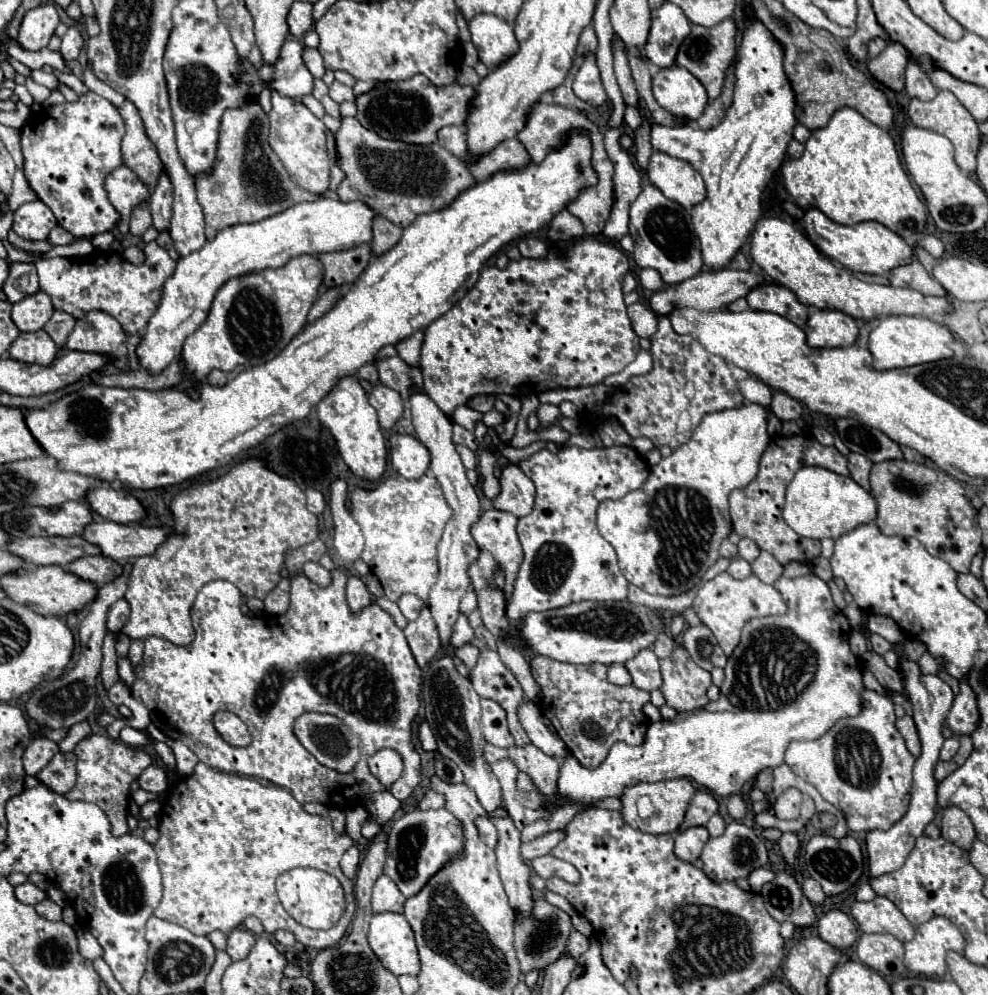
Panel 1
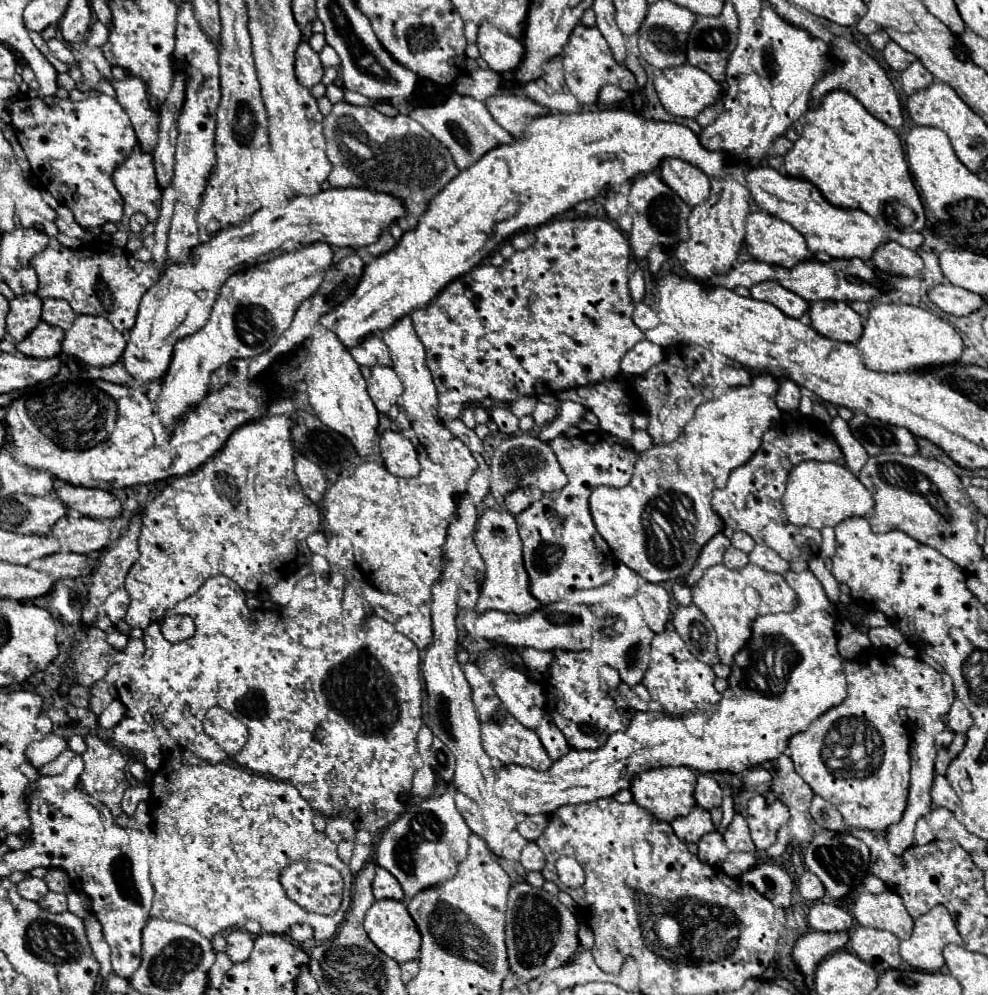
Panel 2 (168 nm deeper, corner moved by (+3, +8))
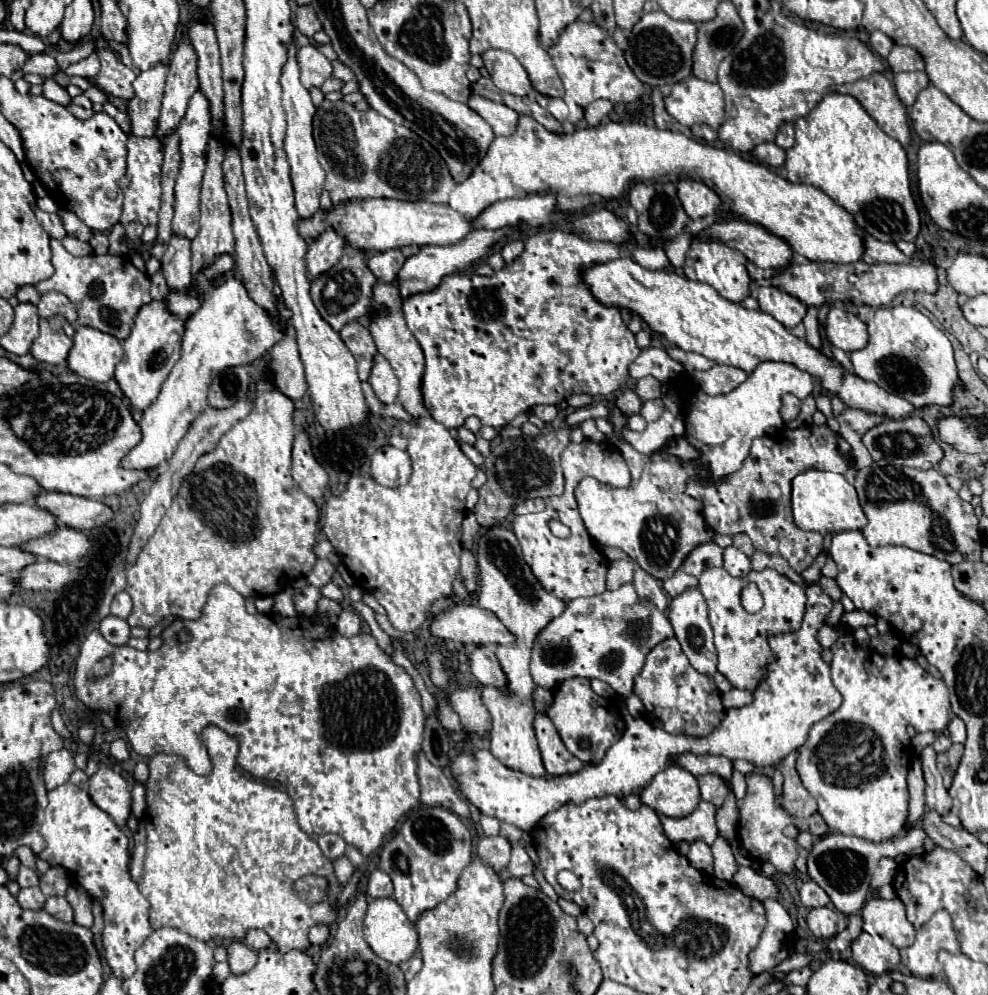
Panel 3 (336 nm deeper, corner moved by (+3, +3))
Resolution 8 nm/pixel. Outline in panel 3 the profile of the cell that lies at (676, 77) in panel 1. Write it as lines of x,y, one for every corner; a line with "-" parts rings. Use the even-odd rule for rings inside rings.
688,77
672,87
672,95
666,97
666,111
686,127
704,123
712,129
718,129
724,123
724,95
718,83
708,83
698,77

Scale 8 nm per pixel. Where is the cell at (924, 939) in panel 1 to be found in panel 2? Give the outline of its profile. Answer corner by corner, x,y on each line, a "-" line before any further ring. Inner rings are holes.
934,906
928,914
922,914
920,918
914,920
914,930
912,930
910,938
900,942
900,956
914,968
936,972
936,970
940,970
944,966
942,948
946,944
962,944
962,938
958,934
958,930
954,926
954,920
948,914
948,910
944,906

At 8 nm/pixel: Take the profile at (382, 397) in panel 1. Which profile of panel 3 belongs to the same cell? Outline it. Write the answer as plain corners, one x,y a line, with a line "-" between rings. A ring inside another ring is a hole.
380,353
374,355
374,367
372,367
372,373
370,373
368,383
372,385
374,393
378,395
378,399
382,403
388,405
388,403
394,403
396,401
398,379
396,379
394,369
390,367
390,363

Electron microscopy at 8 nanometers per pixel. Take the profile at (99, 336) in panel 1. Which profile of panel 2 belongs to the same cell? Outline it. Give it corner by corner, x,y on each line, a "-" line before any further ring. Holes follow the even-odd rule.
78,314
72,328
64,332
62,352
100,366
116,362
126,348
124,336
104,316

